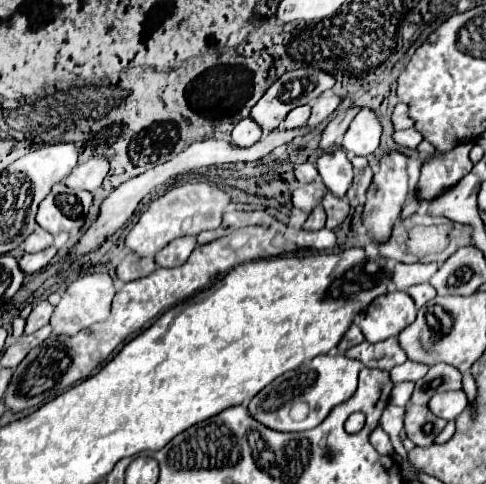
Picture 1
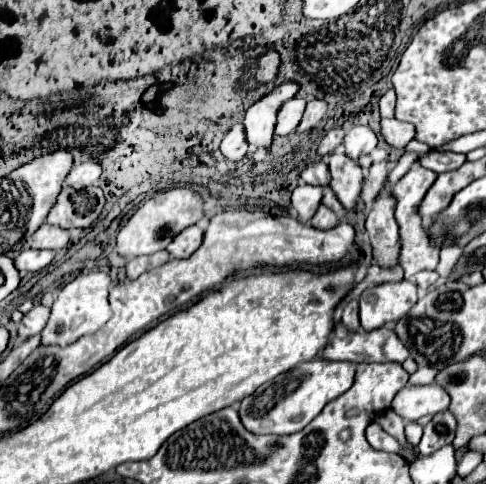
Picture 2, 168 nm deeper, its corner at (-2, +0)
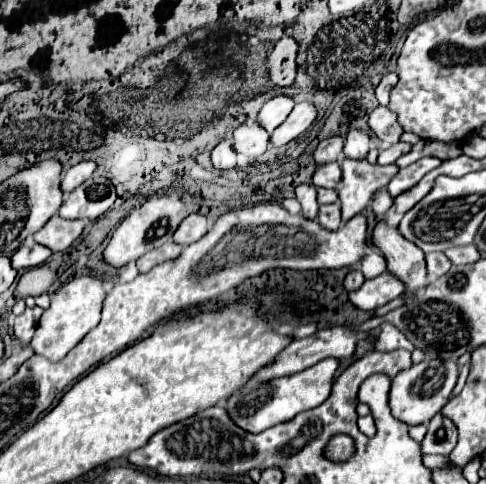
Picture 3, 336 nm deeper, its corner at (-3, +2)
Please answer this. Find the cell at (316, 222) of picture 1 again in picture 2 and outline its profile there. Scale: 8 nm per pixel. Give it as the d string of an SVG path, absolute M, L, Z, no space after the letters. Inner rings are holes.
M320 206L318 212L316 212L314 218L312 218L312 226L318 228L318 230L330 230L330 228L334 228L338 222L340 222L338 214L334 214L334 212L332 212L330 208L326 208L326 206Z

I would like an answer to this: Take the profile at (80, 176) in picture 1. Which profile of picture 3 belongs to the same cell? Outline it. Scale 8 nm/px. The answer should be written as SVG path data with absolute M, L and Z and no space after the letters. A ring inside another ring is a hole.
M79 162L79 164L75 164L73 168L69 168L69 170L65 172L63 180L61 180L61 190L63 190L63 194L73 192L79 184L83 184L85 180L89 180L89 178L93 176L95 168L97 168L95 162Z

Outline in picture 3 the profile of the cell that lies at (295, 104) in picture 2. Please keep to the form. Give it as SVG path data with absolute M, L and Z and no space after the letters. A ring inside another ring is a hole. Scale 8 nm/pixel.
M275 96L269 100L261 112L259 112L259 122L267 132L273 132L293 110L293 100L287 96Z

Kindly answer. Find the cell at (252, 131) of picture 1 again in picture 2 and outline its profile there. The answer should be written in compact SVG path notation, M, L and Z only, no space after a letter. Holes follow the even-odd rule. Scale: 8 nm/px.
M236 124L230 128L230 132L224 136L224 140L220 144L220 150L222 150L224 158L228 158L232 162L238 162L246 156L248 142L244 138L244 126L242 124Z

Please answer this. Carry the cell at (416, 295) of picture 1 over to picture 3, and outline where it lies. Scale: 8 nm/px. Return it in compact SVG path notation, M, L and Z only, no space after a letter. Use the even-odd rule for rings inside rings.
M431 252L431 254L425 254L425 262L427 262L427 272L429 276L443 276L449 268L451 268L451 262L447 260L447 256L443 252Z

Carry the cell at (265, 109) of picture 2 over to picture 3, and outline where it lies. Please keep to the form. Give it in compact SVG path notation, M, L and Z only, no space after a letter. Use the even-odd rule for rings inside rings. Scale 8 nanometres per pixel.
M259 122L237 126L237 130L233 134L233 148L239 154L261 156L267 150L267 146L269 146L269 134L261 128ZM241 138L249 138L249 140L245 140L245 144L241 144Z

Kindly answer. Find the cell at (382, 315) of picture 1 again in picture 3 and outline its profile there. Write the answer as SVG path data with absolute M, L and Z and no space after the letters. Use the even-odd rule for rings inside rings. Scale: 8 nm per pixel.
M383 272L377 278L365 280L363 286L357 292L349 294L349 300L359 310L375 312L377 308L385 306L387 302L399 298L403 292L405 292L403 282L397 276L391 276L389 272Z

